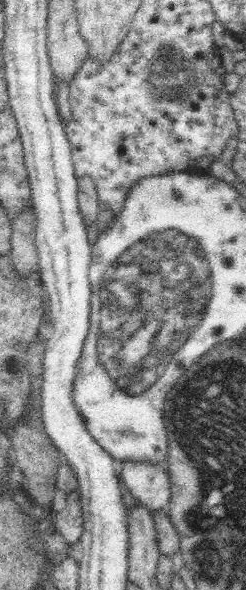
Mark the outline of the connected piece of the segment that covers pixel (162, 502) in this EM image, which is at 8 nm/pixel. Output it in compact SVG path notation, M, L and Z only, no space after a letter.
M121 462L120 478L137 504L146 506L152 513L164 510L171 502L171 481L165 468L150 462Z

